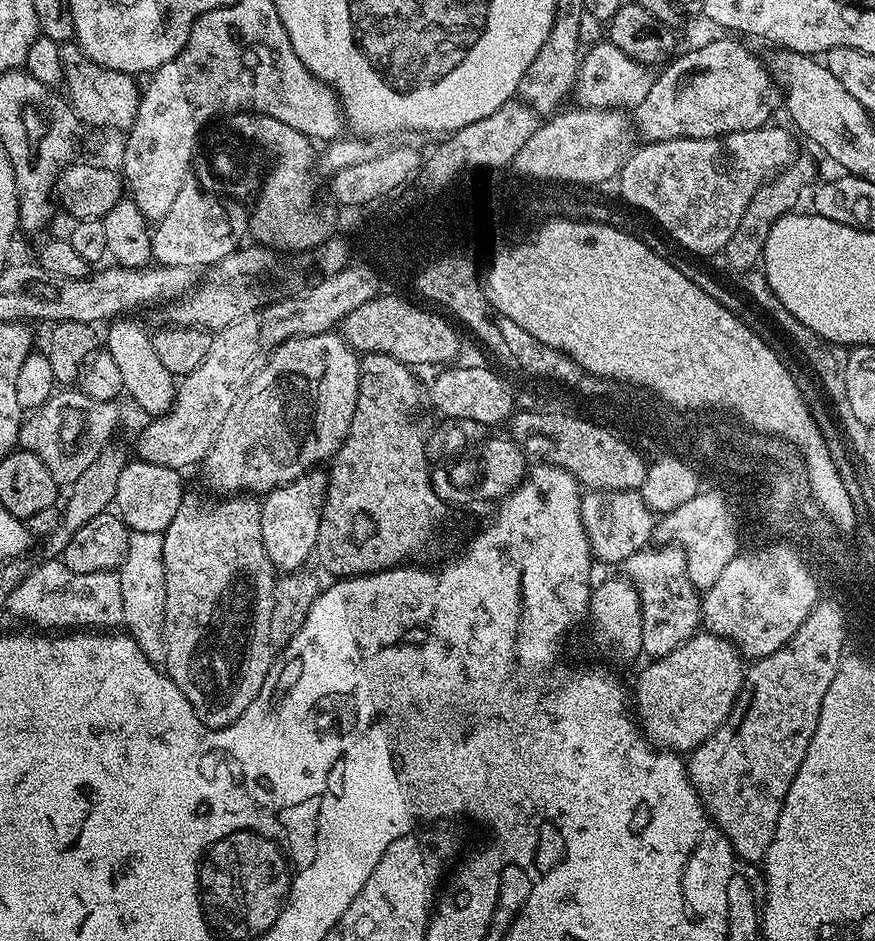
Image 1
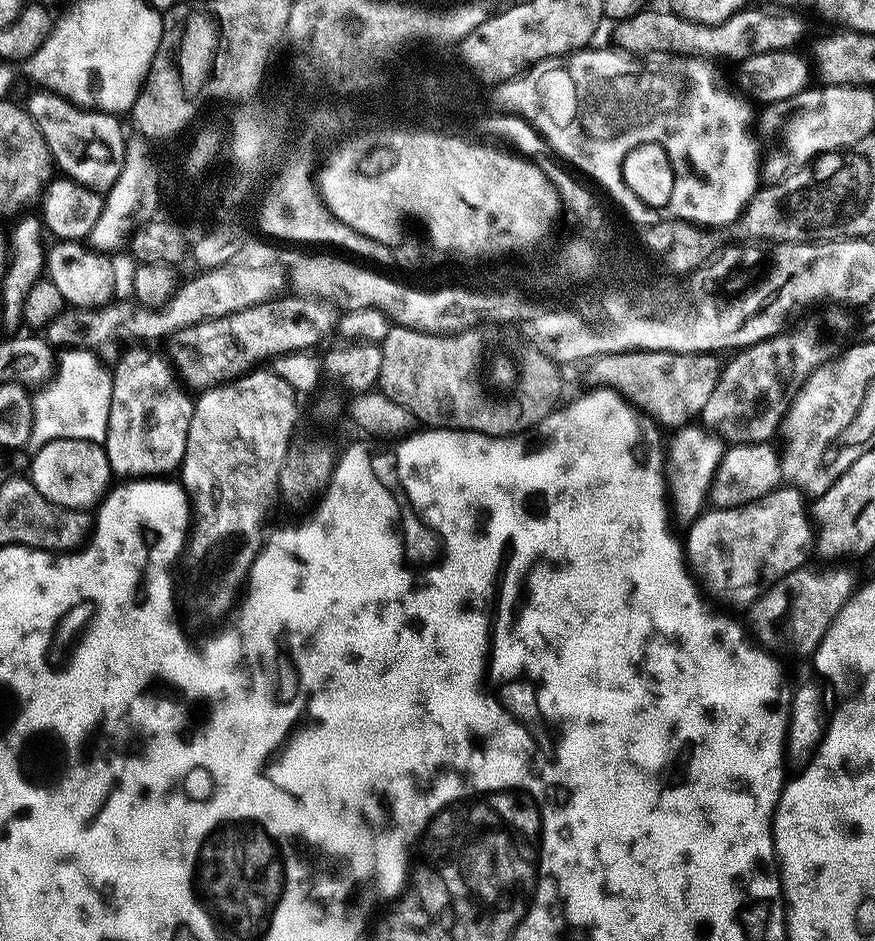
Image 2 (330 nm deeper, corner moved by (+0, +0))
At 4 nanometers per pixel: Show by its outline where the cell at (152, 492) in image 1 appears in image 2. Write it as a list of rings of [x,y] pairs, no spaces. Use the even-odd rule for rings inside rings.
[[[148,346],[129,348],[111,371],[110,418],[104,443],[107,458],[113,475],[120,478],[166,476],[177,471],[184,460],[195,403],[180,386],[173,363],[162,352]]]

